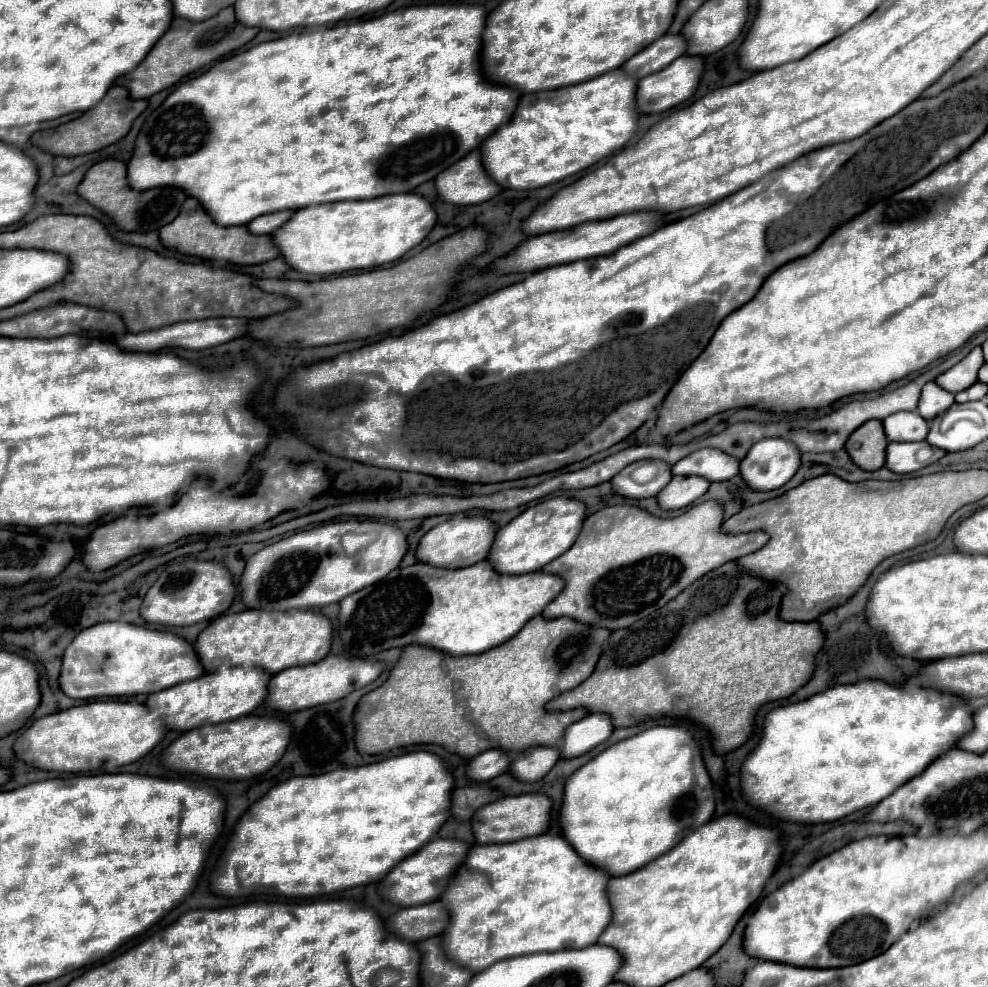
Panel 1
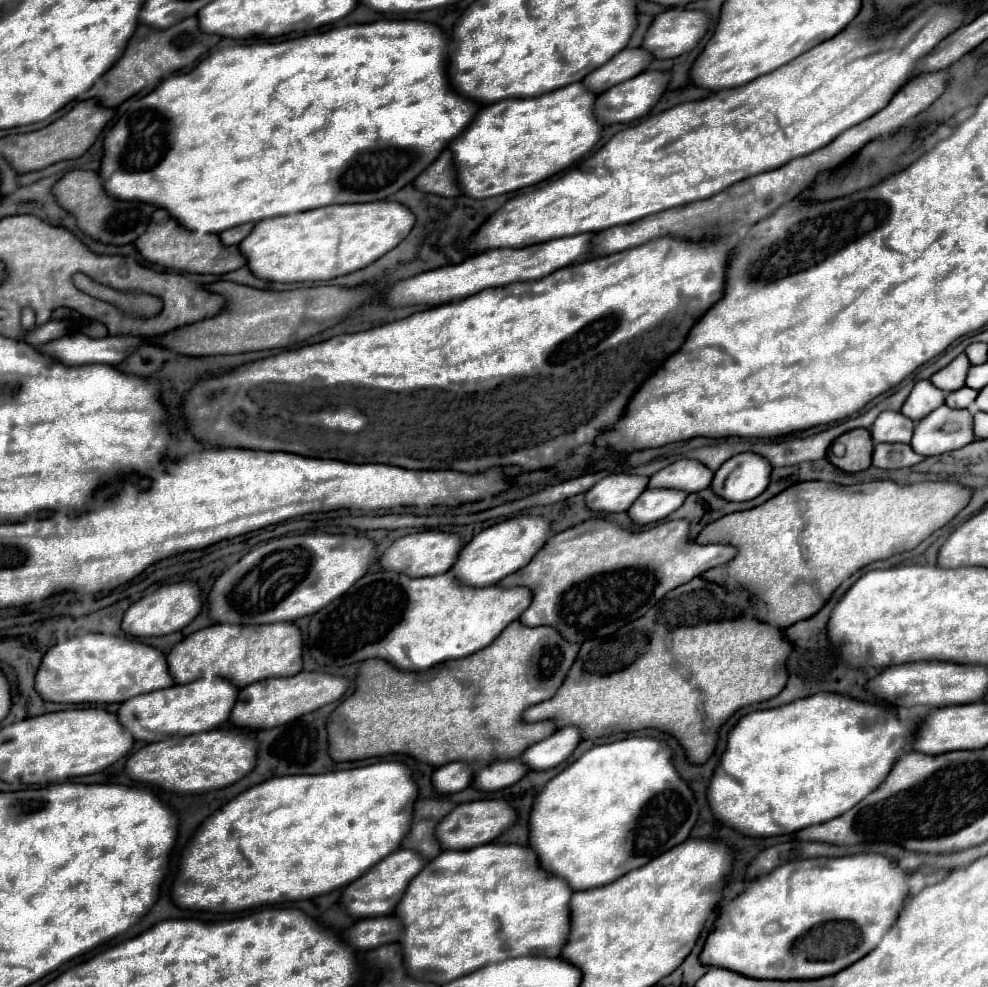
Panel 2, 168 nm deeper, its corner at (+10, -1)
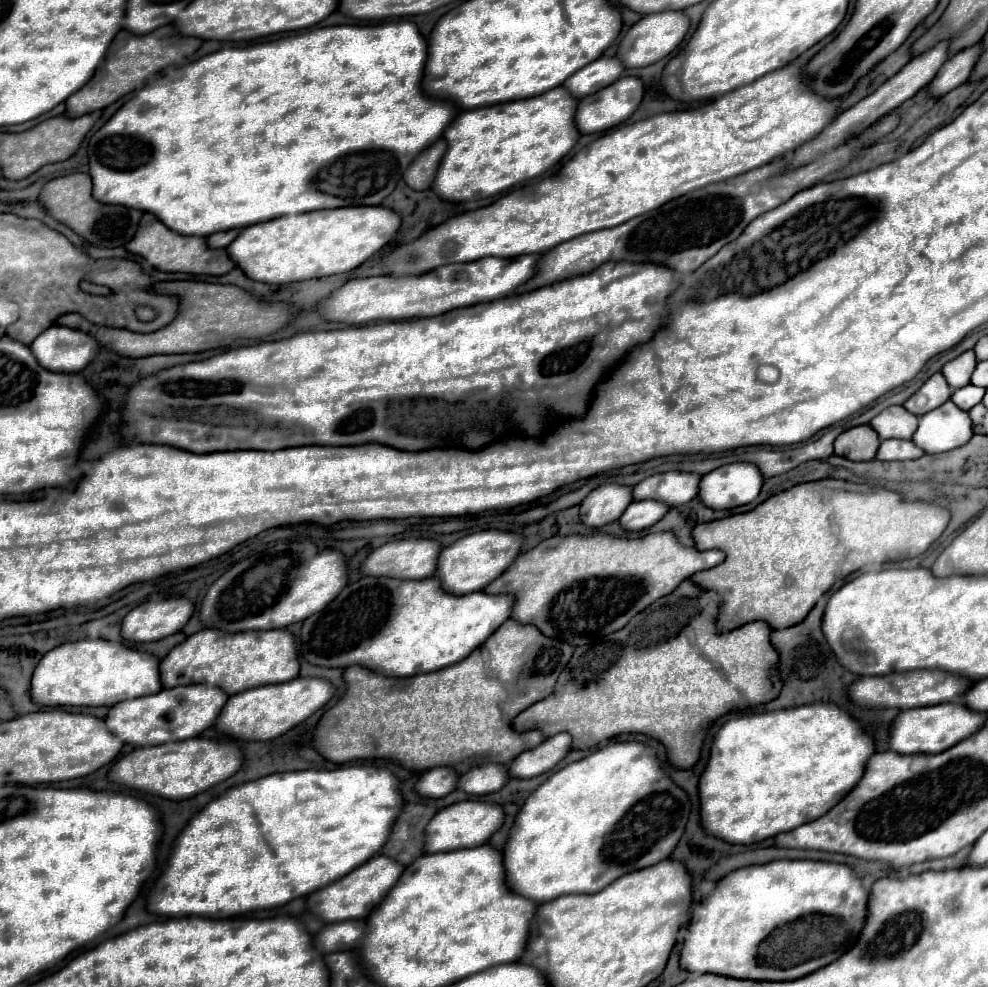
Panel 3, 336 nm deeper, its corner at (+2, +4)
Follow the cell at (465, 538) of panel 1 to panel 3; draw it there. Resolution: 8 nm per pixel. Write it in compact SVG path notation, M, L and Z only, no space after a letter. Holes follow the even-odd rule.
M404 538L372 550L360 564L364 576L392 576L400 580L430 578L436 570L440 544L424 538Z

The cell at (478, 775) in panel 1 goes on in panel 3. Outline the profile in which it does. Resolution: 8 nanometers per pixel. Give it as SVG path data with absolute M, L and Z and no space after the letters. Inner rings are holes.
M432 768L422 774L422 778L416 784L416 792L424 798L444 798L456 788L458 774L452 768Z

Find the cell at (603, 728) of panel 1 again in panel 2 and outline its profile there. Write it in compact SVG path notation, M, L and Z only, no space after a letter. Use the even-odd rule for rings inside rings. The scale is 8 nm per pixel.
M562 727L548 739L528 747L522 755L530 769L552 769L566 761L582 741L578 727Z

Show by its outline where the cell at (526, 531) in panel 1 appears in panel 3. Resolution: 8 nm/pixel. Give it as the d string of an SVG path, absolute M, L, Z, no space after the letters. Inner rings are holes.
M482 530L468 534L454 544L446 546L444 552L438 556L434 578L438 578L440 588L448 594L470 594L478 592L484 586L488 586L496 576L500 576L518 556L522 546L522 536L514 532L502 532L502 530Z

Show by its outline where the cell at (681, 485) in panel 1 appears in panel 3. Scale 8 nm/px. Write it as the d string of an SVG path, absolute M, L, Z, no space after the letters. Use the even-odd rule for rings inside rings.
M640 500L632 502L626 510L624 516L620 516L620 526L628 532L642 532L656 524L664 514L668 512L668 506L656 500Z

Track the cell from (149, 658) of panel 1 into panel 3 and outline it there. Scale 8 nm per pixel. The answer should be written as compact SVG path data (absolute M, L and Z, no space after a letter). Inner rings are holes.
M92 638L66 642L44 654L30 680L32 702L40 706L114 706L120 700L150 696L160 688L158 658L120 642Z

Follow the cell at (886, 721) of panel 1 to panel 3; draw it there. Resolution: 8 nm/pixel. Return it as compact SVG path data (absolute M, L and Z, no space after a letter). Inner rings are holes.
M806 704L806 706L798 706L798 708L790 708L790 710L776 710L776 712L764 712L764 714L754 714L754 716L728 720L716 732L706 768L704 768L704 772L700 774L700 780L698 780L700 826L708 836L720 838L728 844L744 844L744 846L764 842L766 838L774 838L782 832L790 832L790 830L794 830L794 828L798 828L806 822L812 822L812 820L824 816L834 804L838 804L858 784L858 780L862 778L862 772L864 772L864 764L872 754L874 754L872 736L864 730L864 726L860 722L856 722L852 716L848 716L846 710L838 708L836 704Z

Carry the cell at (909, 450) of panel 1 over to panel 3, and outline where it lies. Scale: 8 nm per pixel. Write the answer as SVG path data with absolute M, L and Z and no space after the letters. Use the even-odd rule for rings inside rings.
M882 440L876 454L878 460L914 460L920 456L924 456L924 450L910 440Z

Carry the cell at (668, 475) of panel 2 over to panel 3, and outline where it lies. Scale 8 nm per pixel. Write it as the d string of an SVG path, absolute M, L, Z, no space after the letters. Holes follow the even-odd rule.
M686 472L654 474L632 488L632 500L660 500L670 508L678 508L698 494L700 478Z

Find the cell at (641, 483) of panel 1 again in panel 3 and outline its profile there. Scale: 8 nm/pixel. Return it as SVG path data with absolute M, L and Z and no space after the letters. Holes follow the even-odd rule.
M604 484L592 490L580 504L580 522L588 528L602 528L622 516L632 502L632 488Z

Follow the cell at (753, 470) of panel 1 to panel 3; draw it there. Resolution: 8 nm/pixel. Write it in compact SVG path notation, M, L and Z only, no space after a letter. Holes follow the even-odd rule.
M736 462L704 474L698 498L712 510L732 510L754 502L762 482L764 478L754 464Z

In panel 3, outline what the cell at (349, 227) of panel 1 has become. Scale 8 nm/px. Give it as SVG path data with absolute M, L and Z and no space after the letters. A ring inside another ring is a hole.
M384 206L314 210L248 226L240 230L226 252L250 280L266 284L290 284L354 270L384 244L388 244L396 236L398 228L400 216Z

